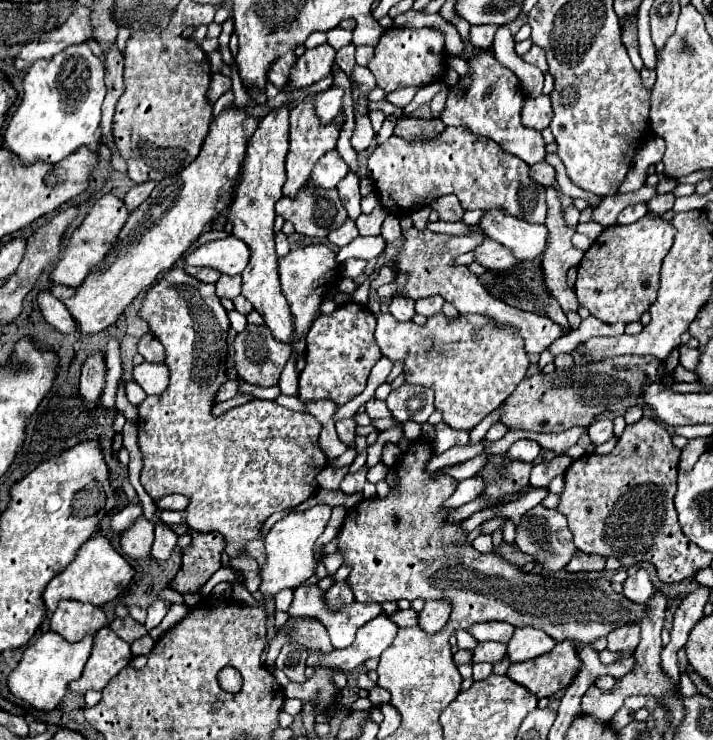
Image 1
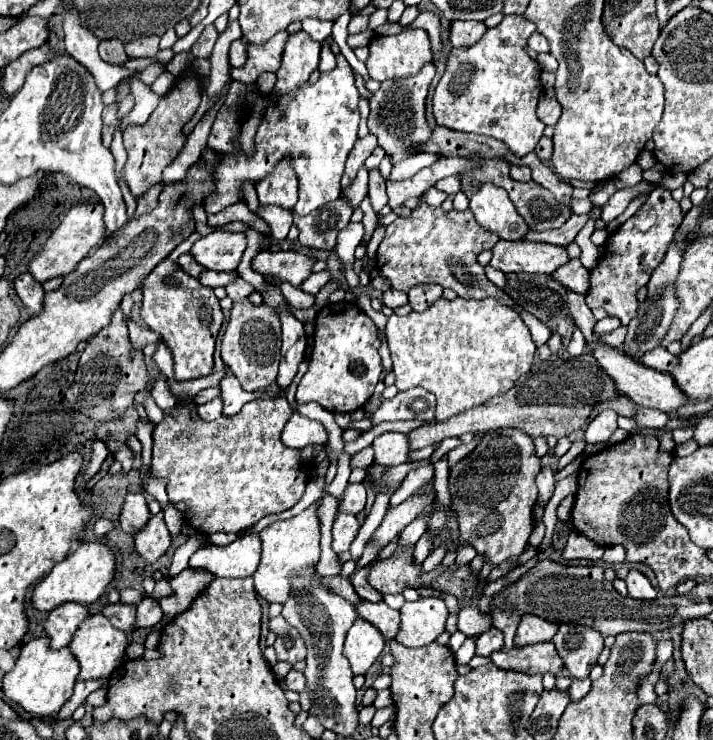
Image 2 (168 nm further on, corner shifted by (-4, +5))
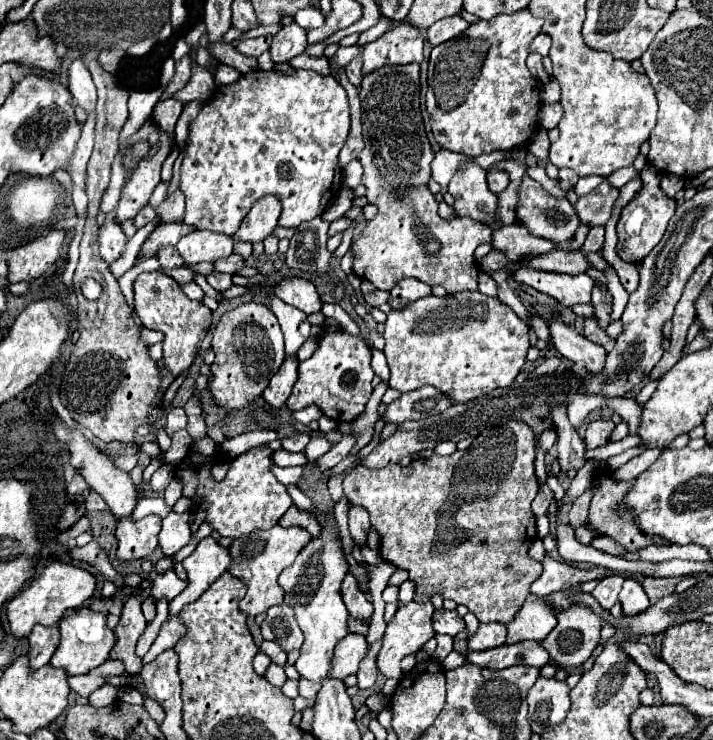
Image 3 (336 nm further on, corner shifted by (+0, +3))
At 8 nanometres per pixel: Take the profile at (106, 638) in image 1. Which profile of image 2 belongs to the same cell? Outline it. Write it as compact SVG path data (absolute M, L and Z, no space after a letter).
M90 614L84 624L76 630L72 642L70 642L70 652L80 664L80 674L78 680L90 680L90 678L100 678L100 676L110 676L116 670L118 660L122 658L124 650L128 646L128 636L126 632L114 628L104 614Z

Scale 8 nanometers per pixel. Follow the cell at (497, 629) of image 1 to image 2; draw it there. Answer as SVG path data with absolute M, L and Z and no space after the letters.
M464 606L458 612L458 630L466 636L480 636L490 628L490 614L482 616L476 606Z

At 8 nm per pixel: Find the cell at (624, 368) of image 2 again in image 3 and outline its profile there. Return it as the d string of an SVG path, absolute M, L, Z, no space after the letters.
M550 322L550 342L554 348L574 364L584 364L588 374L598 374L604 370L606 352L602 346L586 340L582 334L564 326L560 322Z

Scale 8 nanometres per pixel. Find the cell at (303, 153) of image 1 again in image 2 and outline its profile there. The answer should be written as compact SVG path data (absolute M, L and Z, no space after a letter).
M290 160L276 164L274 172L256 184L260 206L276 204L284 210L292 210L298 200L298 182Z

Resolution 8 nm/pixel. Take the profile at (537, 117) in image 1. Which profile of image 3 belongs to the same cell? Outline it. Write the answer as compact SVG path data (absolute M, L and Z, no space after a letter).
M544 104L540 108L540 124L550 130L550 128L556 128L560 118L562 118L562 106L560 104Z

